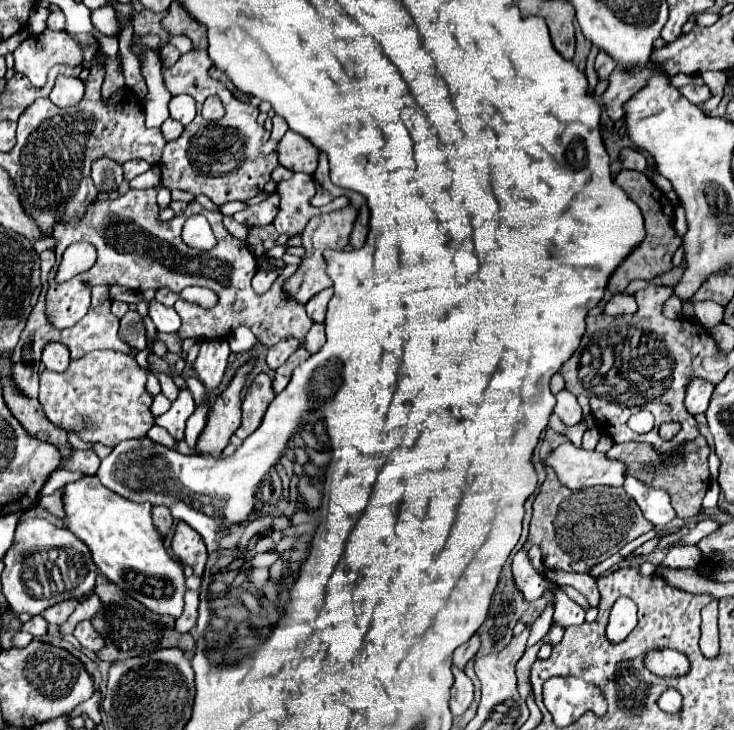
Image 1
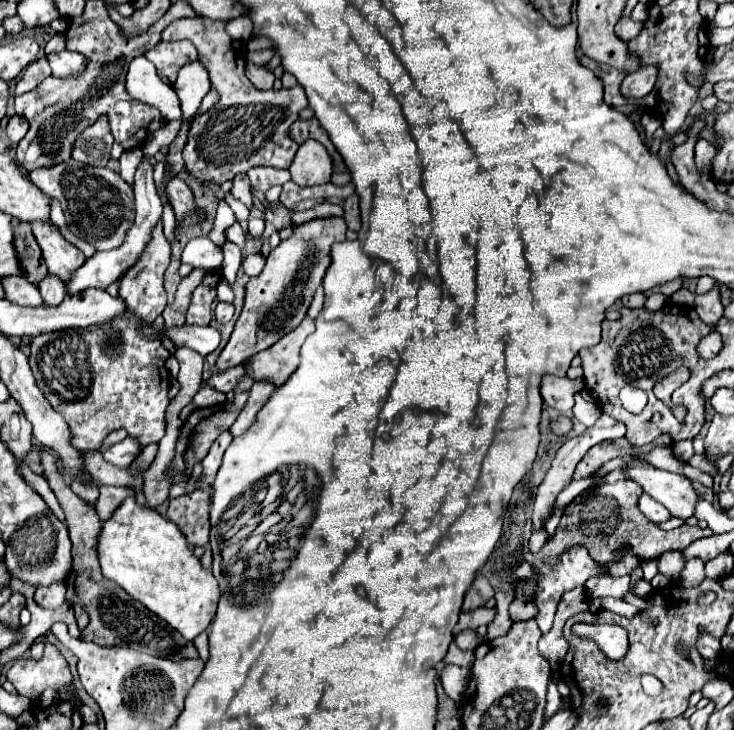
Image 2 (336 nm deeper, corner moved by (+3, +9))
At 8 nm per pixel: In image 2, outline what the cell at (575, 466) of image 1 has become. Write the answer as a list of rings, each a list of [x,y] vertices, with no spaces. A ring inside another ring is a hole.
[[[640,460],[630,462],[622,470],[630,480],[638,482],[644,488],[644,492],[662,502],[672,516],[682,520],[694,516],[694,506],[698,500],[702,500],[702,496],[696,492],[692,480],[684,474],[660,470]]]

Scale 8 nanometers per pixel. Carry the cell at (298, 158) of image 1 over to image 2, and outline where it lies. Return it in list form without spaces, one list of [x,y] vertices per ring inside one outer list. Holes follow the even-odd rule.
[[[306,140],[290,166],[292,180],[300,186],[316,186],[330,182],[332,158],[326,148],[316,140]]]

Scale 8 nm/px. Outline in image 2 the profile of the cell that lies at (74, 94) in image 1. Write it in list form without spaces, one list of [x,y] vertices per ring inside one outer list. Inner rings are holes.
[[[70,50],[48,54],[48,62],[52,68],[52,76],[56,78],[78,76],[84,70],[84,56],[80,56],[78,52],[70,52]]]

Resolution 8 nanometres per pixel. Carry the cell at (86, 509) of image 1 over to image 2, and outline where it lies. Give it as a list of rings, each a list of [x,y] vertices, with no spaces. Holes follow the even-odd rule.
[[[132,496],[104,522],[98,540],[98,556],[102,574],[108,580],[116,582],[186,640],[194,640],[214,620],[222,596],[216,578],[210,570],[202,568],[174,522],[162,518],[156,510],[140,508]]]

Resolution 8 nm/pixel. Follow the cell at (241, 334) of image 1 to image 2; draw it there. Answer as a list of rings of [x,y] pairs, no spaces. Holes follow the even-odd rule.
[[[223,278],[222,282],[220,282],[217,288],[217,299],[219,301],[224,301],[233,304],[234,298],[235,297],[234,297],[233,290],[228,285],[227,280]]]

